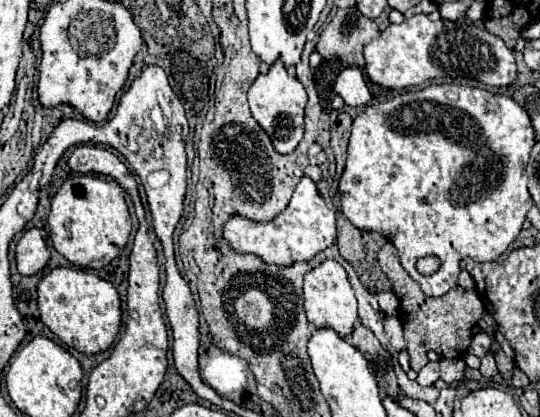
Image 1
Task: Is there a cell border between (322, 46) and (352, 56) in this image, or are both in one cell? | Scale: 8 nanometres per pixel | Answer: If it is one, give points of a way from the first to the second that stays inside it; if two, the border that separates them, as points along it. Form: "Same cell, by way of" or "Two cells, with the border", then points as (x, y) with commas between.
Same cell, by way of (337, 46)

